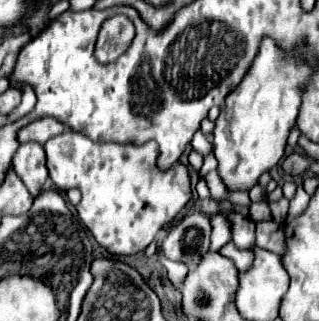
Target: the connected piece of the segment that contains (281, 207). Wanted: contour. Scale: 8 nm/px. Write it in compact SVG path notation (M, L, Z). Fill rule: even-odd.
M282 197L280 201L270 203L270 209L272 209L272 213L274 213L274 221L282 223L282 221L284 221L284 217L286 217L286 213L288 213L288 199L286 199L286 197Z

